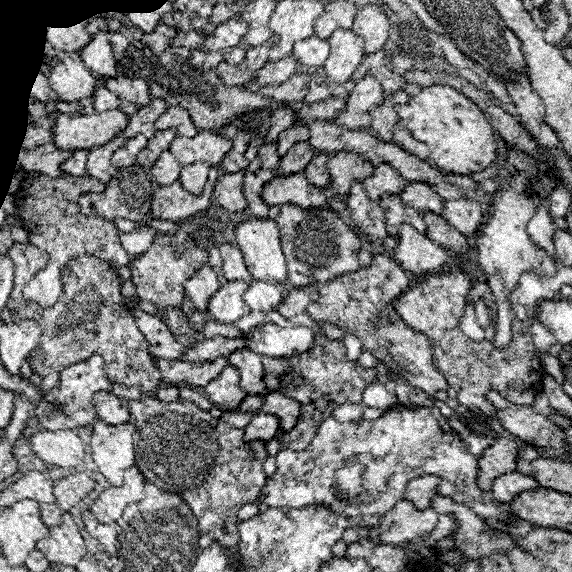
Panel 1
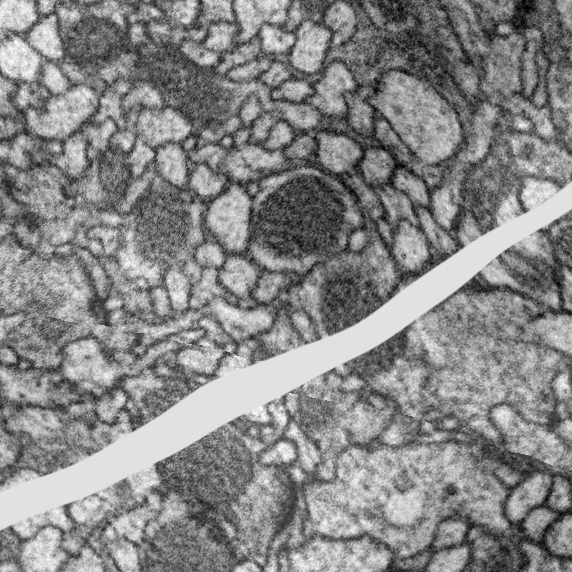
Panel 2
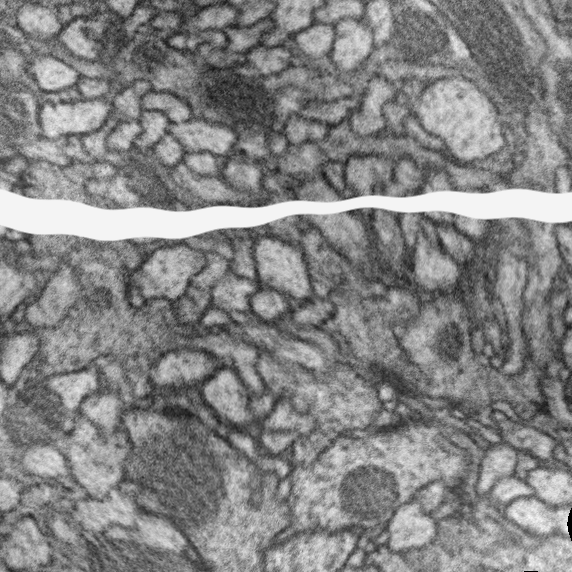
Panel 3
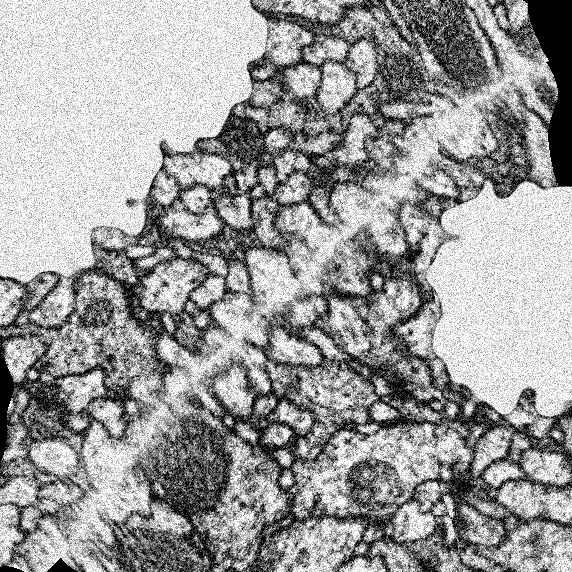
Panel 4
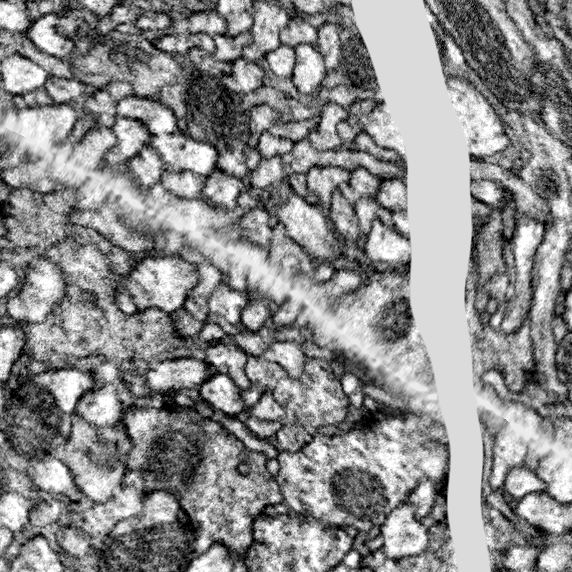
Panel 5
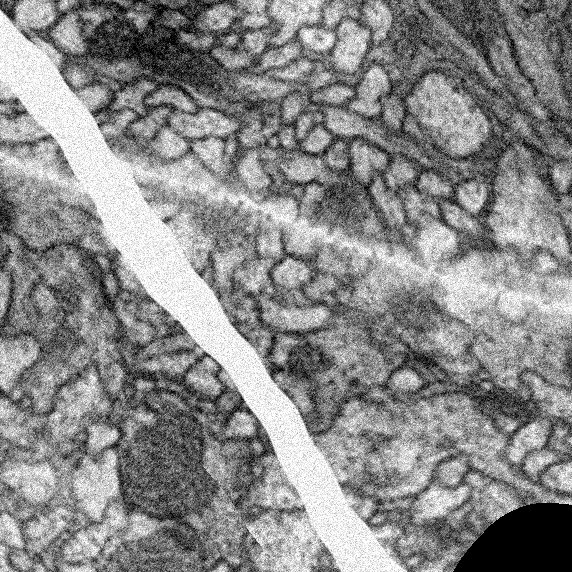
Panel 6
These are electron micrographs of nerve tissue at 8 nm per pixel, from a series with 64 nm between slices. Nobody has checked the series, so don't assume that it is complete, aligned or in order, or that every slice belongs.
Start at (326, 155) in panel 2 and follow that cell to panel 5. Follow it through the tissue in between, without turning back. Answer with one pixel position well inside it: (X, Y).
(325, 179)

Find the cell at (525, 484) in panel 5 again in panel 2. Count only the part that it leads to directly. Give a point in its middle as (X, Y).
(534, 527)

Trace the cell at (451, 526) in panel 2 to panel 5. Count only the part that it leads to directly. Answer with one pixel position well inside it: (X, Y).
(423, 497)

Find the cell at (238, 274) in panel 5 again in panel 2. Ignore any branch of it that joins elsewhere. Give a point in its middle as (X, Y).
(209, 254)

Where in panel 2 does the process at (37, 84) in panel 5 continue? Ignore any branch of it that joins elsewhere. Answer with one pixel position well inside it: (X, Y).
(15, 58)

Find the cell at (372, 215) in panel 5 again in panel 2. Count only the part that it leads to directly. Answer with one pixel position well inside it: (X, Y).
(396, 204)

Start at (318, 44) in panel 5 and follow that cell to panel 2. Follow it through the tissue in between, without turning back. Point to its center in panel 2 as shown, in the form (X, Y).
(341, 18)

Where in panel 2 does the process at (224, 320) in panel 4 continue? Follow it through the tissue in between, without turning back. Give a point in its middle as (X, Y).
(208, 287)

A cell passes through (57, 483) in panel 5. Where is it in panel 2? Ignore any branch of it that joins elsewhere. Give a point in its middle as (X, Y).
(38, 424)

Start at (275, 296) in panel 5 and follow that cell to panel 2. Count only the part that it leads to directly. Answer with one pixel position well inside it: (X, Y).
(227, 216)

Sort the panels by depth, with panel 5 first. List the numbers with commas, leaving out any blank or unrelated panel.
5, 3, 4, 1, 6, 2

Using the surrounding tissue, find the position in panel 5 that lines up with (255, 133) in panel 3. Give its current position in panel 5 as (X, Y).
(234, 150)

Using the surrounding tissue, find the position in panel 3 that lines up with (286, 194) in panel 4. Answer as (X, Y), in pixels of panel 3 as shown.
(300, 169)

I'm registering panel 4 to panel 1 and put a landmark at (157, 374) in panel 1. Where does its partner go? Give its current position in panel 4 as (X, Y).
(157, 383)

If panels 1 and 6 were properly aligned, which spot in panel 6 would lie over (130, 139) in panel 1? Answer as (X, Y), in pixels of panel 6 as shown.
(117, 113)

